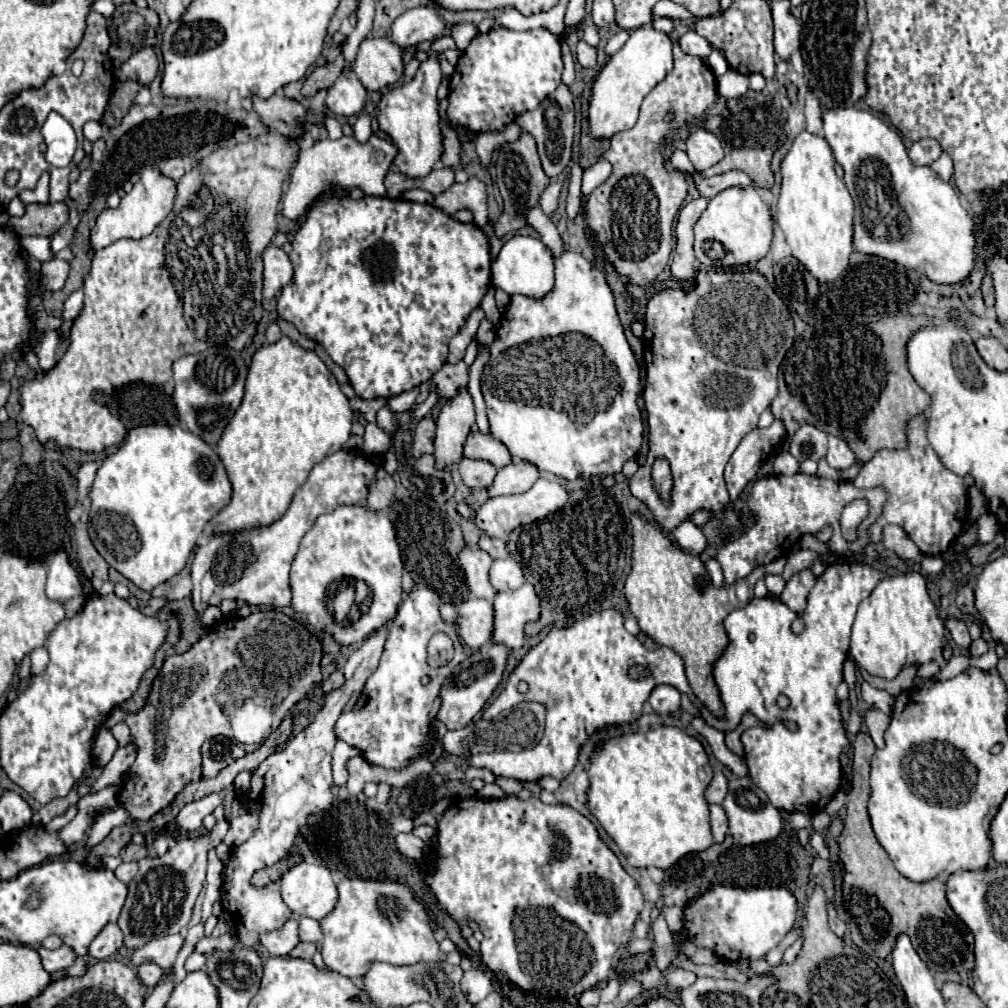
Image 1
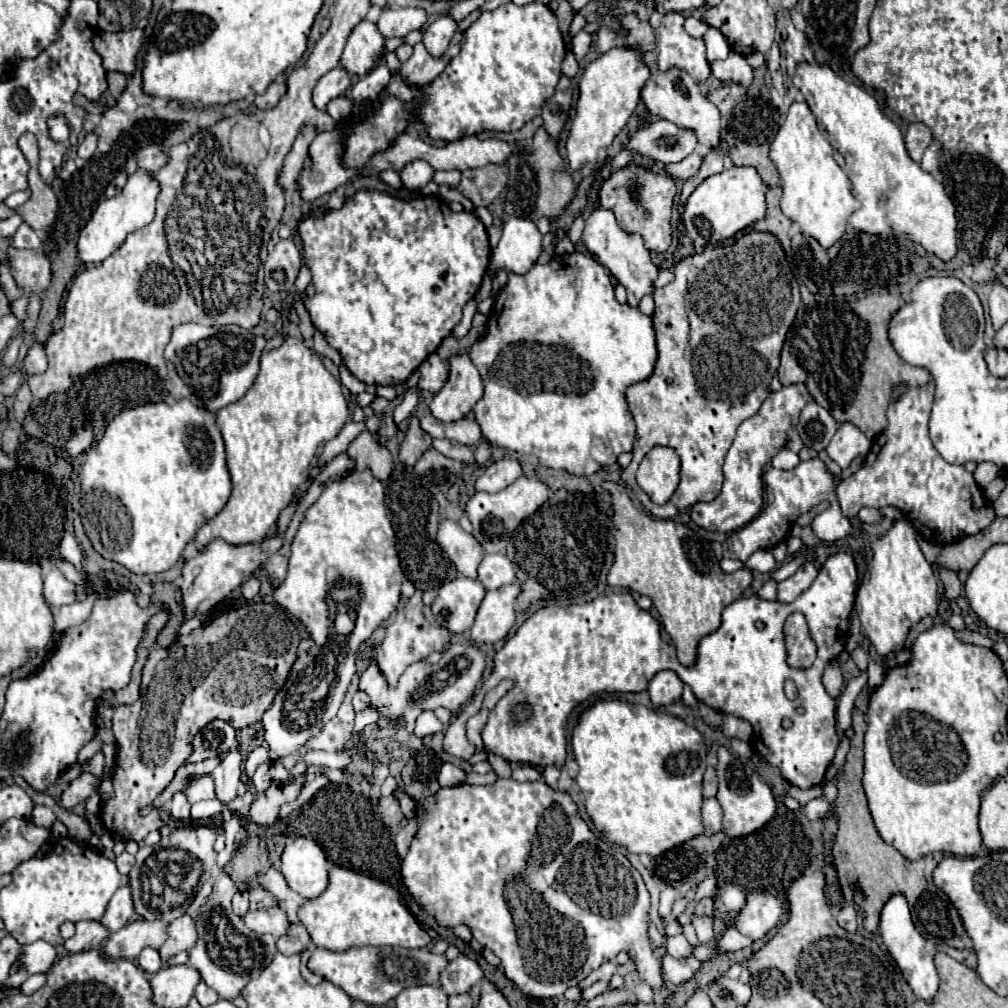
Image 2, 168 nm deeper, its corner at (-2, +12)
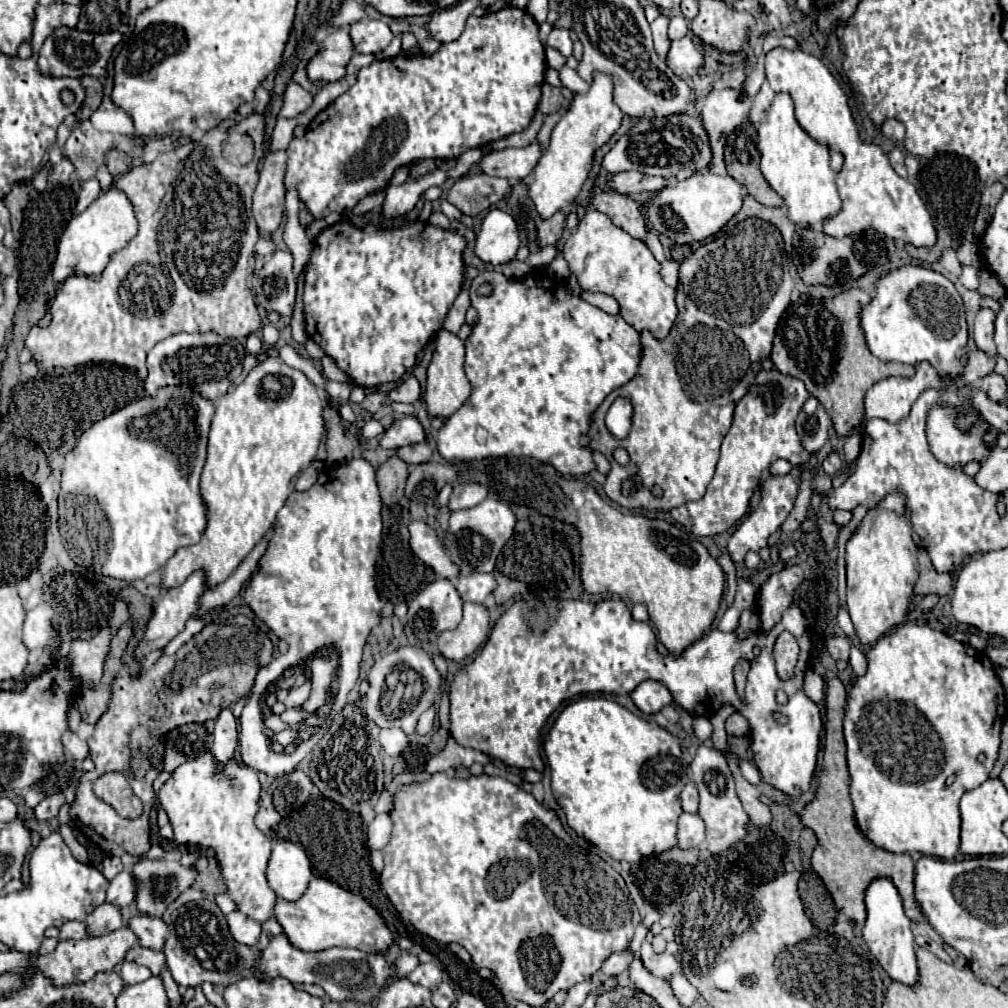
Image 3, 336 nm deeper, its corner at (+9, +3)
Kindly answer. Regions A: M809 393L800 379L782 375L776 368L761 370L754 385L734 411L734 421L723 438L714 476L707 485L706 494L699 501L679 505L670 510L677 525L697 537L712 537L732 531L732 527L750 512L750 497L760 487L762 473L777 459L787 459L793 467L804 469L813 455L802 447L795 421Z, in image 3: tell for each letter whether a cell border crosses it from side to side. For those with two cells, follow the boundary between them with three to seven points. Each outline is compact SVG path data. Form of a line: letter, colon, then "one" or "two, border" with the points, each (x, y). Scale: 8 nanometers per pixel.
A: one

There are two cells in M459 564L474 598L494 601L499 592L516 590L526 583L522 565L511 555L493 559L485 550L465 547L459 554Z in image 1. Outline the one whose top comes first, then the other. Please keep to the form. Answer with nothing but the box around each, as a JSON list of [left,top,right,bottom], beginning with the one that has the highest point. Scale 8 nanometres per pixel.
[[459,548,497,601],[490,555,526,593]]

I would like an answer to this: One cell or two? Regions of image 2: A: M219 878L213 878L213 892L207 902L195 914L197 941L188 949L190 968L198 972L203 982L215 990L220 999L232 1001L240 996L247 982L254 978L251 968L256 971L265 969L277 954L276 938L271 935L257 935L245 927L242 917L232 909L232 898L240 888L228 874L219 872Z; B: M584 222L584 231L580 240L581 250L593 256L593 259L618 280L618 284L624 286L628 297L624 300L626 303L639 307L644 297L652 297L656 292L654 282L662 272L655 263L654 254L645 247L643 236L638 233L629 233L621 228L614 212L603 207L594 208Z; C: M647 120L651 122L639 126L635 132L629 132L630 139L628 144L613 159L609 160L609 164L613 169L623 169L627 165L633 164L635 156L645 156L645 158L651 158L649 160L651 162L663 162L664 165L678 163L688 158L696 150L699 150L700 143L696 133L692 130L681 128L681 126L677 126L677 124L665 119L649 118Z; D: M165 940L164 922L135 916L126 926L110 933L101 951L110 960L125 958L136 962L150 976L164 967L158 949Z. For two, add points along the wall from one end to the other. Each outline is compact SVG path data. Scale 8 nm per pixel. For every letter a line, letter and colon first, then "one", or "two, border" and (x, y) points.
A: one
B: one
C: one
D: two, border (157, 949), (149, 946), (145, 947), (136, 956), (135, 961)

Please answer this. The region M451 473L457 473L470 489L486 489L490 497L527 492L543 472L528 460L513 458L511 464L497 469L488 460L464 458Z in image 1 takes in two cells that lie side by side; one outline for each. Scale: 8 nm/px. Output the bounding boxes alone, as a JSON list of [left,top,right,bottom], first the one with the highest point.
[[451,458,498,489],[487,458,543,497]]

